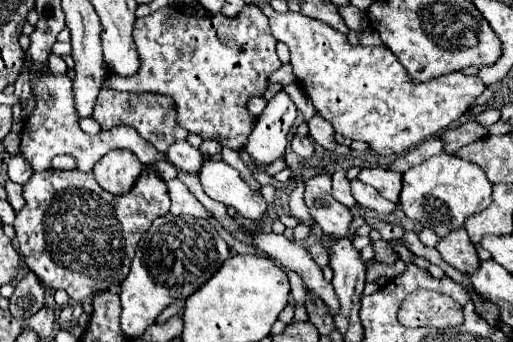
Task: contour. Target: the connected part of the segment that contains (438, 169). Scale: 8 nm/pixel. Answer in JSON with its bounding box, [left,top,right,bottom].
[399,155,493,237]

